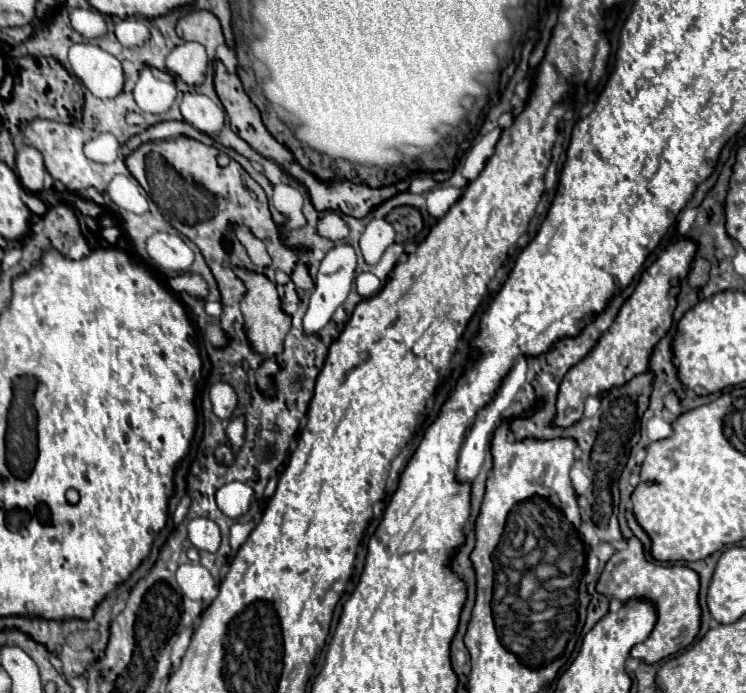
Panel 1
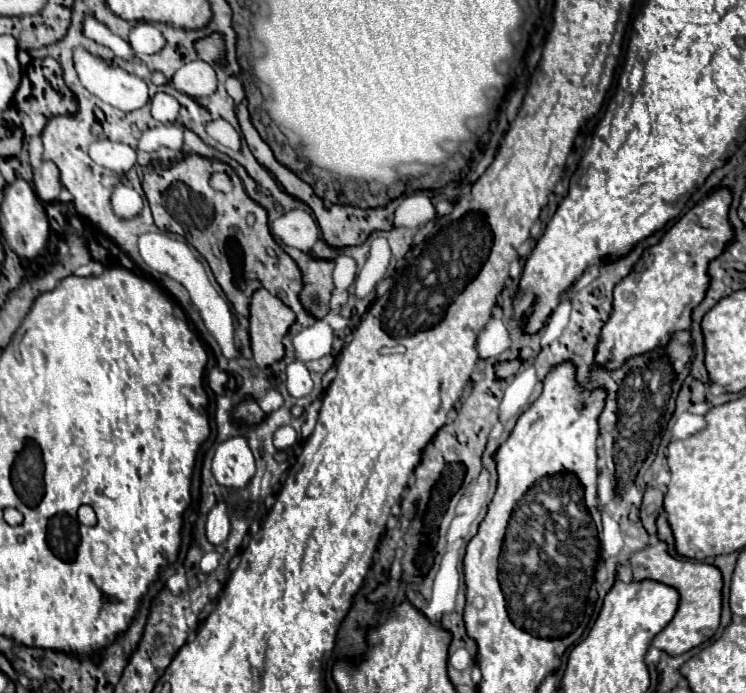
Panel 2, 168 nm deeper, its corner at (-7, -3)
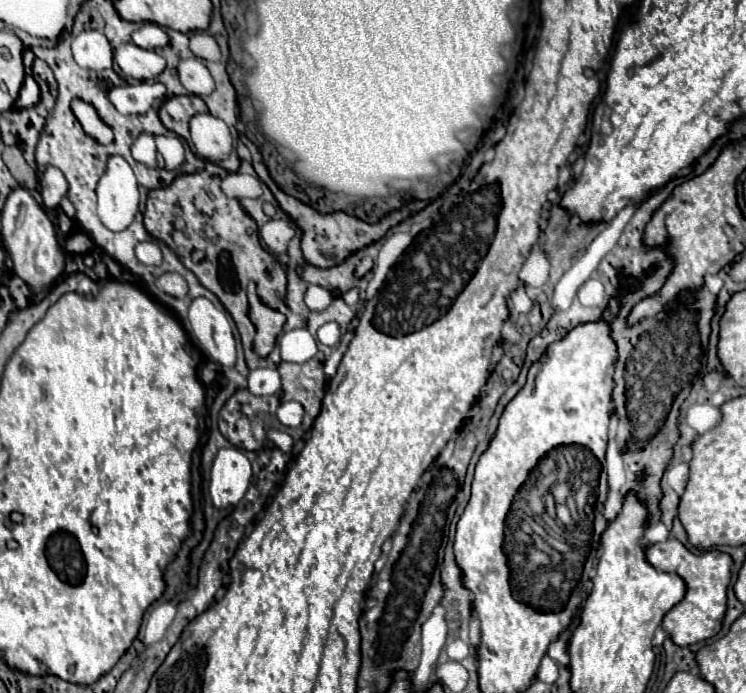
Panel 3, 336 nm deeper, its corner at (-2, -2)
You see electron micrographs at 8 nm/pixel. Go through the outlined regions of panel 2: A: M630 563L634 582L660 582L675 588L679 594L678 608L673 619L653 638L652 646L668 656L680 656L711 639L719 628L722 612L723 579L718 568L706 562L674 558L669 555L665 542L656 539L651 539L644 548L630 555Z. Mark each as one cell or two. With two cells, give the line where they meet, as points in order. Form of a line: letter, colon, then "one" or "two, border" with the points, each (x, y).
A: one

